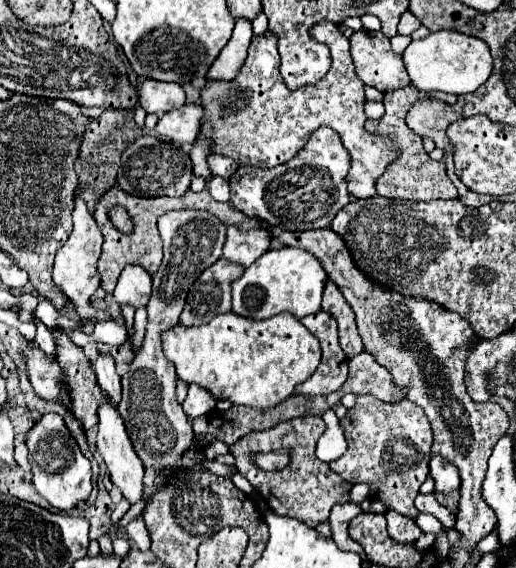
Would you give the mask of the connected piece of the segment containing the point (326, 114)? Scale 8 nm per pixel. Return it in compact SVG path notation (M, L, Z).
M318 22L310 28L310 36L324 42L332 54L332 66L328 74L314 86L300 90L288 90L278 66L278 40L274 34L258 34L252 38L248 58L234 82L210 82L202 88L202 136L212 142L212 152L236 160L238 166L274 168L280 162L294 158L306 144L312 130L320 124L334 128L340 134L344 148L352 158L350 172L346 176L348 190L356 198L374 196L374 182L384 172L386 164L396 158L396 146L390 140L372 136L366 132L364 122L364 84L354 72L350 58L350 42L334 22Z

